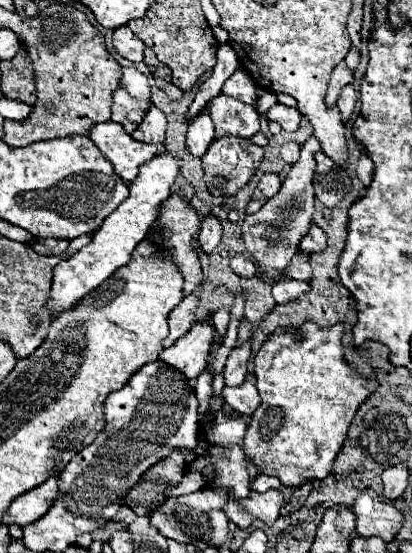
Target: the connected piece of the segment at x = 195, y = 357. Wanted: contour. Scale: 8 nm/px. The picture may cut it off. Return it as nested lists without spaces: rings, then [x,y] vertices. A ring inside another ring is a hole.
[[[198,321],[182,339],[160,353],[160,361],[178,369],[188,379],[194,379],[206,369],[206,359],[214,343],[214,335],[216,329],[210,325],[210,321]]]

